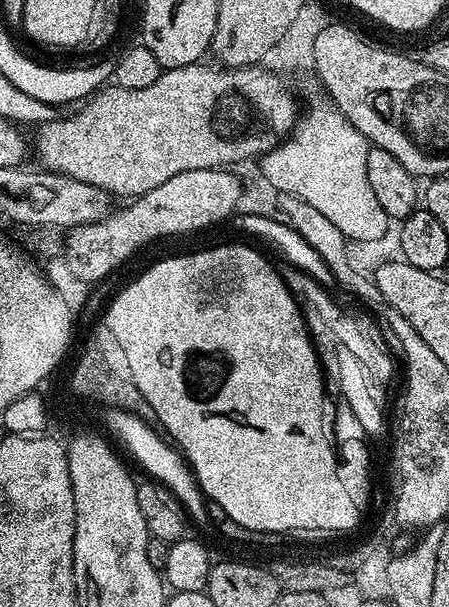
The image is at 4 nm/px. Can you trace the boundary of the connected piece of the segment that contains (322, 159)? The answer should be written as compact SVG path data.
M325 104L312 106L303 117L301 114L290 136L270 152L272 160L266 161L266 173L275 183L282 185L279 193L291 193L312 204L329 222L336 224L347 239L380 240L386 236L391 218L384 207L380 207L368 183L368 151L372 146L333 104Z

